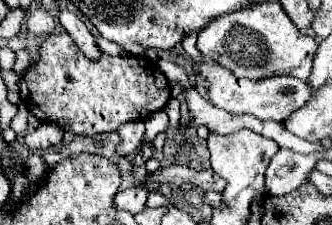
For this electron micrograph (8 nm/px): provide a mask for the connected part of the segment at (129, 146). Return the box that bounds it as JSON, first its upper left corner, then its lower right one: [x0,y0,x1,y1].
[116,120,145,156]

